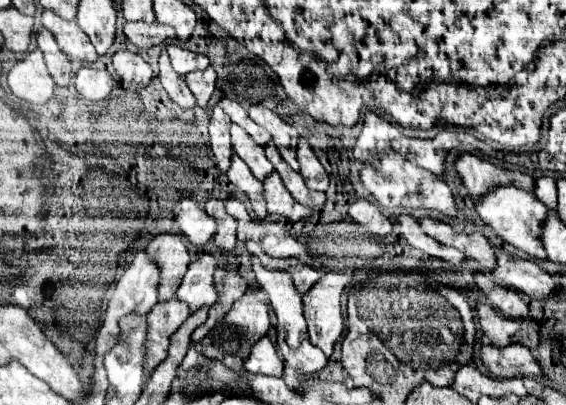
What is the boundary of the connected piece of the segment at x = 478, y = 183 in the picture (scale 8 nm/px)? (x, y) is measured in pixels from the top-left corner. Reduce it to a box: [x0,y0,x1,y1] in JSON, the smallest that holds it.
[454,153,534,199]

